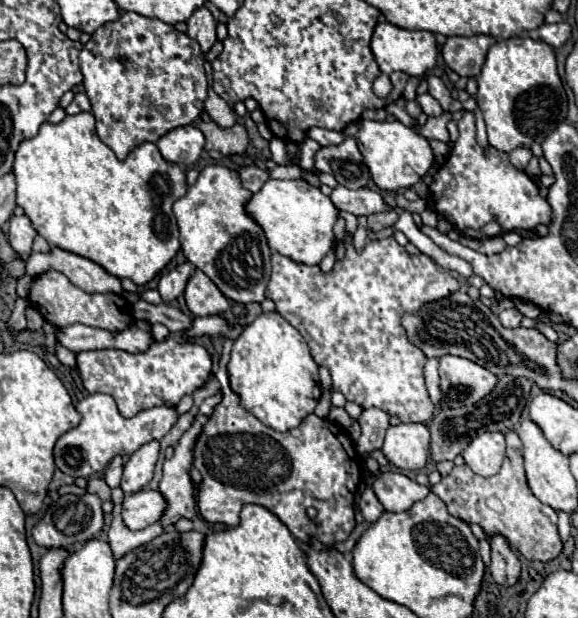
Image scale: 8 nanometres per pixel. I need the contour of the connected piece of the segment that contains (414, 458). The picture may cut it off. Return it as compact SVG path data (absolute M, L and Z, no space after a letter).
M417 422L389 426L381 450L393 466L419 470L429 456L429 428Z

